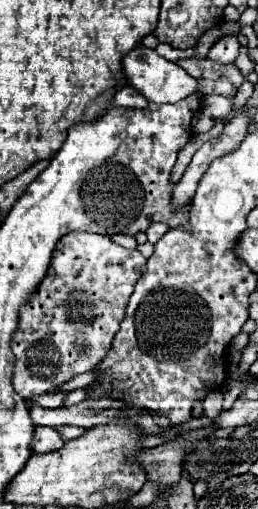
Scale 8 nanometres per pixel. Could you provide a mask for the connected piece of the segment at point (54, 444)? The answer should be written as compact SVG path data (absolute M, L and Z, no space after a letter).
M36 427L36 441L32 441L32 449L36 449L36 453L44 453L44 451L54 451L60 449L66 443L66 439L52 427Z

